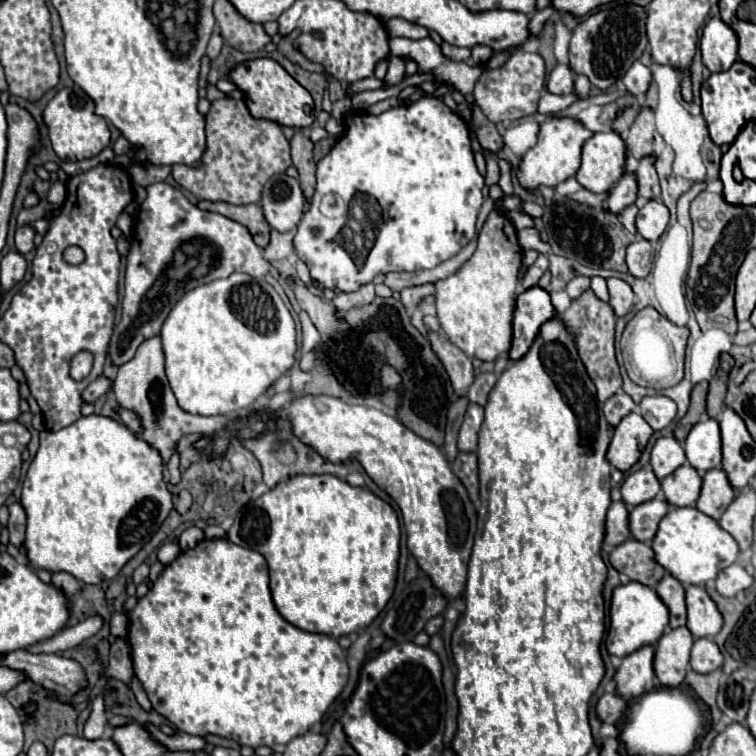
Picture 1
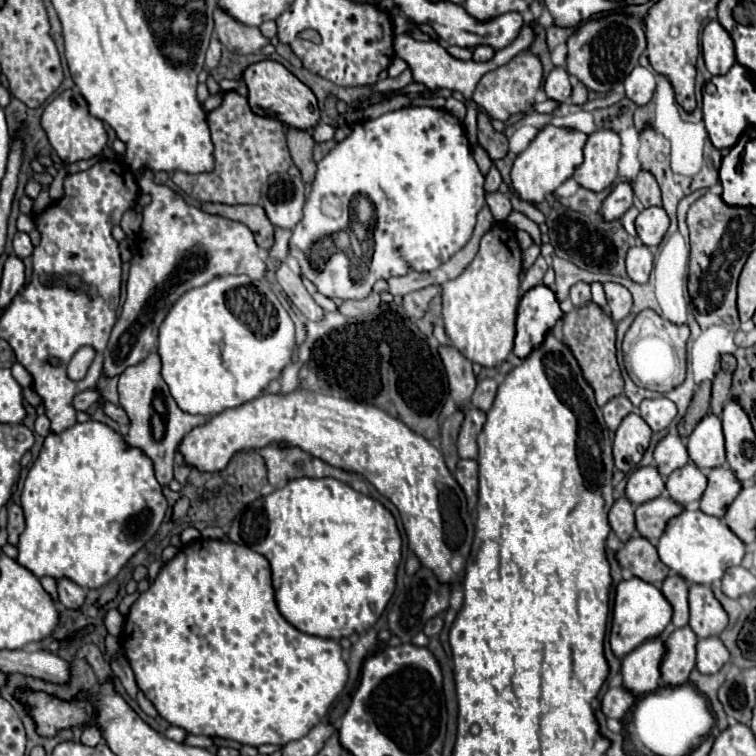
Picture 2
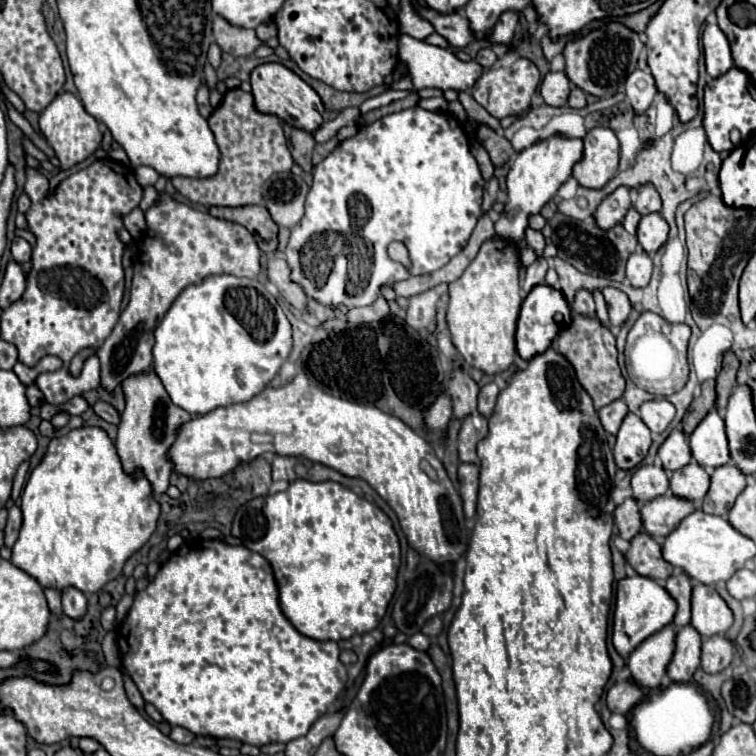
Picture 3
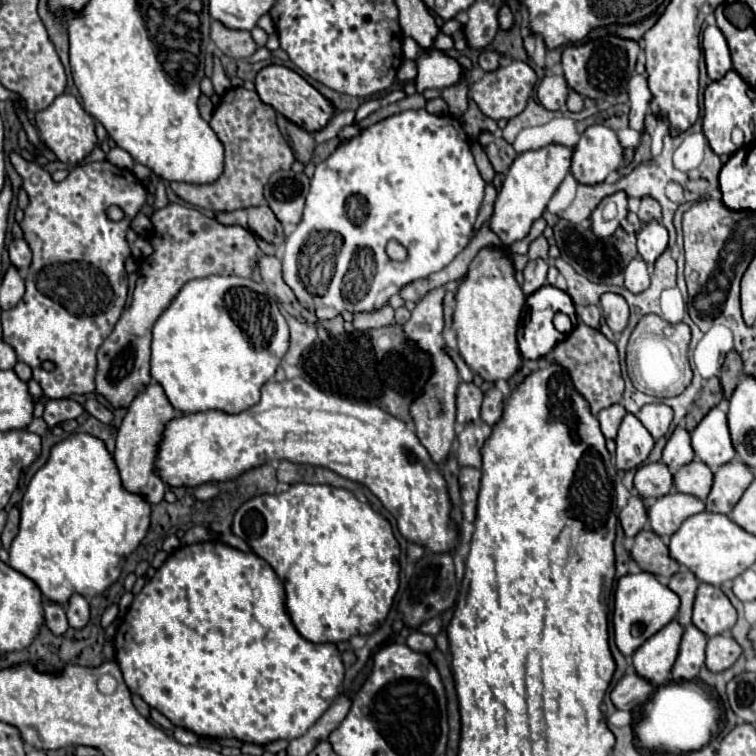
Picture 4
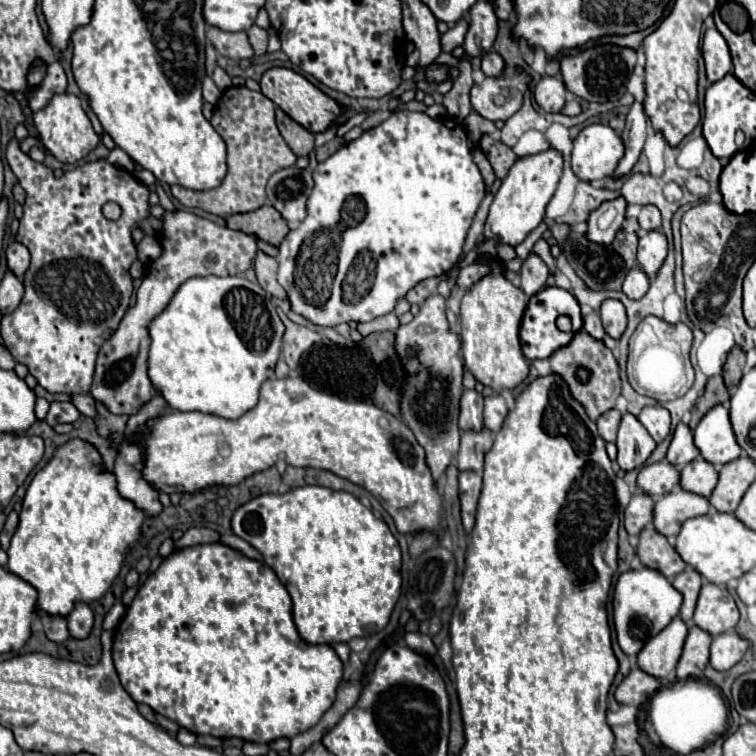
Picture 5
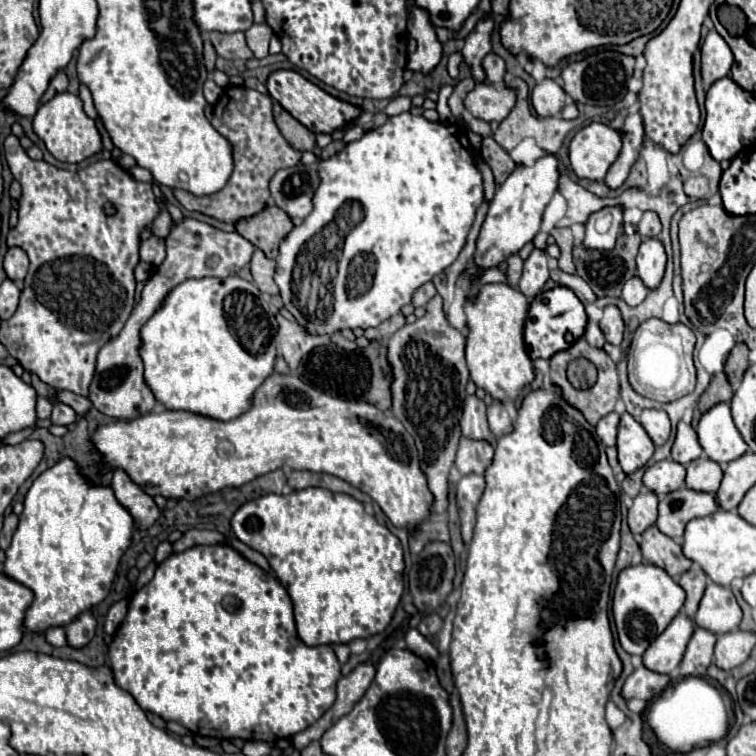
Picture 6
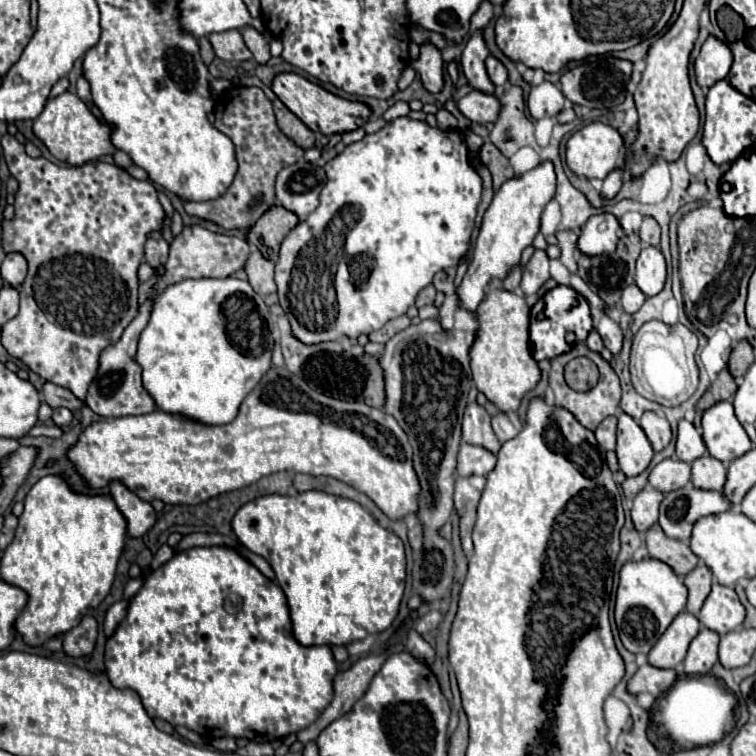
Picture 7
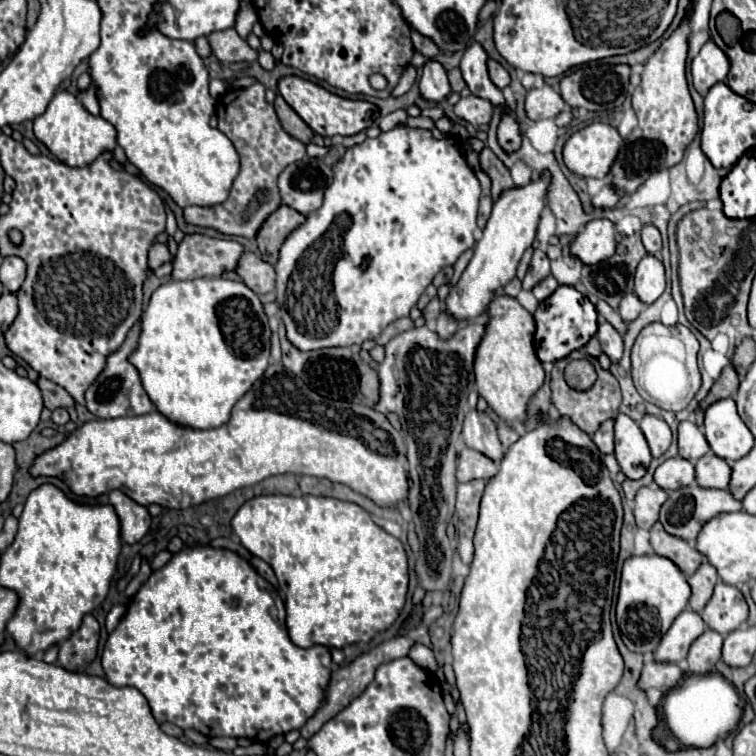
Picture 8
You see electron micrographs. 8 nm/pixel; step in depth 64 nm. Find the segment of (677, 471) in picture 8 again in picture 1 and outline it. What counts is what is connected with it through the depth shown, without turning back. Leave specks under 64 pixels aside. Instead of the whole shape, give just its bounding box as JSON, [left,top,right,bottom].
[620,468,662,508]

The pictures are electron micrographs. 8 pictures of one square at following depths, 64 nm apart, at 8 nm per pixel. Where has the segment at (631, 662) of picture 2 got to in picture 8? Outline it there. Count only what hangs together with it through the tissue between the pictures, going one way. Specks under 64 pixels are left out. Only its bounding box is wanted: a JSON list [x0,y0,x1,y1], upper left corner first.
[656,608,706,662]

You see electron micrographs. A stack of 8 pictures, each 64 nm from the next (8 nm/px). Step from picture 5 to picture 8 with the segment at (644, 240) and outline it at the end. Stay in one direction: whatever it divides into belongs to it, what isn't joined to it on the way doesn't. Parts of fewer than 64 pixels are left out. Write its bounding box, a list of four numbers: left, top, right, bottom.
[634,254,664,304]

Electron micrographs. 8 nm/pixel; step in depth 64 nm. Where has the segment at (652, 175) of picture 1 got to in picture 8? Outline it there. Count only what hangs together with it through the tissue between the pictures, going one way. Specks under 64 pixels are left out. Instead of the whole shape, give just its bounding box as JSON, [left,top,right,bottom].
[642,226,662,256]

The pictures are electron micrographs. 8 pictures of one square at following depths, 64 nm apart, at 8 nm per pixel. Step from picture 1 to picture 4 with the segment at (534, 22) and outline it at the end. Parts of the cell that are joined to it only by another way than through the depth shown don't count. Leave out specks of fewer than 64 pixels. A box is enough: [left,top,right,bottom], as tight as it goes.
[404,38,462,92]

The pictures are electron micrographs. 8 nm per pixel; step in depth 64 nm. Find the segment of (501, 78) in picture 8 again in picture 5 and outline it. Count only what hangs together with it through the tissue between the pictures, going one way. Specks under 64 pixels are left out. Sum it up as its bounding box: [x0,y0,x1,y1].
[482,50,504,78]

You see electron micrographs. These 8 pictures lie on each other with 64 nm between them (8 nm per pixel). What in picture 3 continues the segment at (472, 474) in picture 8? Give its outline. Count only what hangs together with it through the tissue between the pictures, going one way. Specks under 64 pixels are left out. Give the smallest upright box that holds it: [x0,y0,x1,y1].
[458,414,488,464]

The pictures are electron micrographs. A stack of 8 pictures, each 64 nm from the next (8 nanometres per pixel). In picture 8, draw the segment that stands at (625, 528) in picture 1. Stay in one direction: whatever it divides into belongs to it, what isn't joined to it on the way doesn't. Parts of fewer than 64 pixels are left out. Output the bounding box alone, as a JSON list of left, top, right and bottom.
[634,486,668,530]

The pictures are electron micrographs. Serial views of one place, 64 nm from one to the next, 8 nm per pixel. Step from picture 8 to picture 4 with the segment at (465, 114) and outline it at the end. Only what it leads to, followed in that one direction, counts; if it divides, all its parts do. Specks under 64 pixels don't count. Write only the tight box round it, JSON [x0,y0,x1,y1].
[470,55,536,120]

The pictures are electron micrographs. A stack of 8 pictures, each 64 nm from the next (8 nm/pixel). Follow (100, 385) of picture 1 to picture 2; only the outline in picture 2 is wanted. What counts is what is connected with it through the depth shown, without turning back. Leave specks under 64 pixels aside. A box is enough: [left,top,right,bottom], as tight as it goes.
[72,390,98,412]

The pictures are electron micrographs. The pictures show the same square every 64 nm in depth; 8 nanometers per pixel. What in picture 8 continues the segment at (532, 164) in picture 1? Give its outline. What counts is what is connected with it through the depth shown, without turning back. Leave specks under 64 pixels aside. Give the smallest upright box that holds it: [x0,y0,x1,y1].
[444,172,550,322]

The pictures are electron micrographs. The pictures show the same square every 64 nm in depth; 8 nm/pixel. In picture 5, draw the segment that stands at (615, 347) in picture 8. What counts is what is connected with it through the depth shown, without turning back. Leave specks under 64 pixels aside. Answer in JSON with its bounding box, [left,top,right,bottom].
[602,300,626,340]

